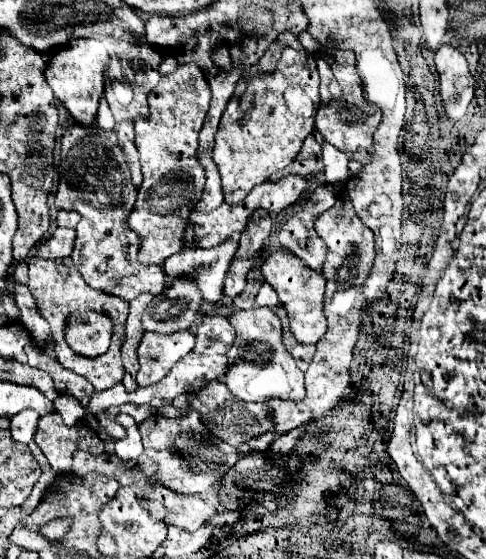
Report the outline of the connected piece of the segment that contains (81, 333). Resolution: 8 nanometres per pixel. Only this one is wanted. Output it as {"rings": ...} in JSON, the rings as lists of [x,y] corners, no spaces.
{"rings":[[[83,311],[65,319],[63,325],[67,345],[83,355],[95,357],[103,355],[109,349],[109,341],[113,335],[113,321],[105,311]]]}

